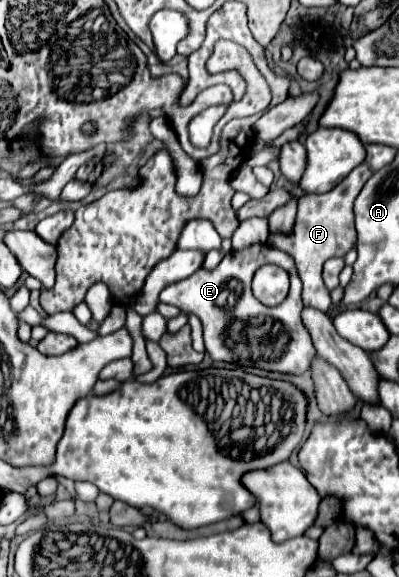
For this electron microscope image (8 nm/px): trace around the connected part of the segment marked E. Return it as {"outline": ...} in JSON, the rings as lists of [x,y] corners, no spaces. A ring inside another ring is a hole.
{"outline":[[[257,243],[245,247],[241,251],[231,251],[223,257],[223,261],[213,269],[197,269],[191,277],[167,285],[161,295],[161,303],[169,303],[179,307],[183,313],[195,313],[203,323],[203,337],[205,337],[205,351],[215,361],[239,363],[243,367],[259,367],[267,371],[281,371],[281,373],[303,373],[311,367],[315,359],[315,347],[307,327],[303,325],[301,311],[301,279],[295,273],[295,265],[289,253],[271,247],[269,243]],[[273,263],[289,271],[291,275],[291,291],[287,299],[277,307],[261,305],[251,293],[251,279],[253,273],[265,265]],[[231,327],[239,329],[235,333],[227,333]]]}

